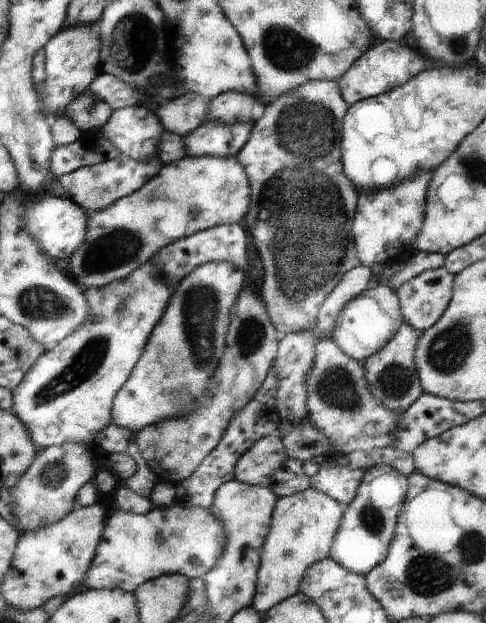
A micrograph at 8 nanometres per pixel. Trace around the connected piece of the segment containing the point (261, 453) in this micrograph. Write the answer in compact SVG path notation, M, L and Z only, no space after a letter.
M279 435L267 436L255 442L237 463L234 478L237 481L268 487L274 471L287 459L285 442Z

